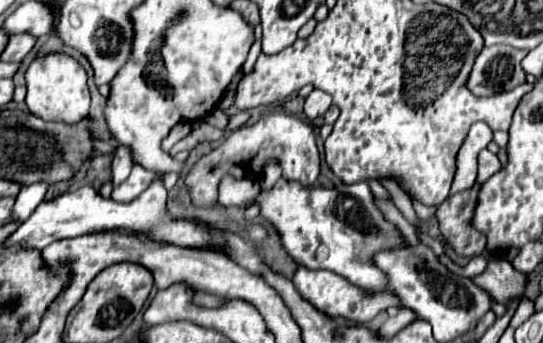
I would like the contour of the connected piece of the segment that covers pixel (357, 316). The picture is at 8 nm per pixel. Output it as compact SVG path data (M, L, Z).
M303 265L297 267L295 275L293 275L293 283L299 289L299 293L307 299L313 301L313 305L327 313L327 315L335 315L335 317L345 317L351 319L355 325L367 325L379 311L385 311L387 307L399 307L399 301L393 293L369 293L357 285L351 285L345 277L327 271L327 269L319 269L319 271L311 271L305 269Z

